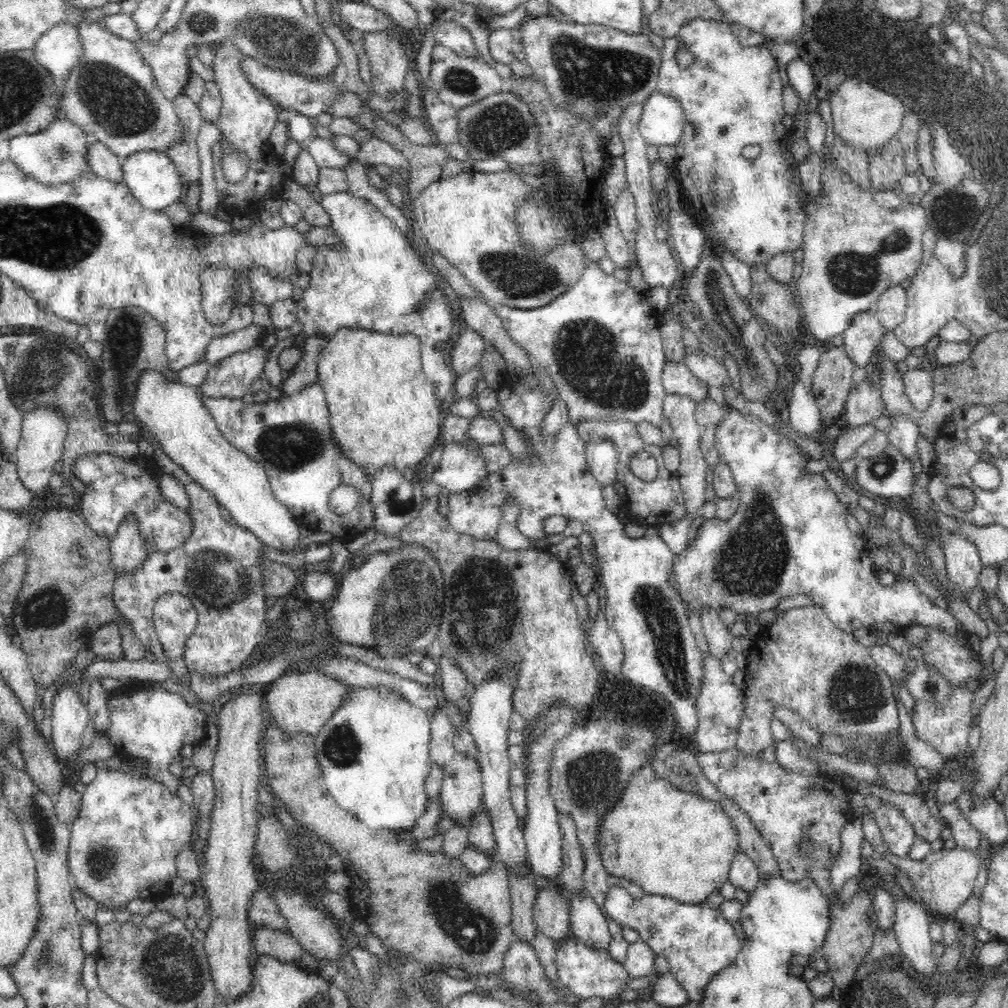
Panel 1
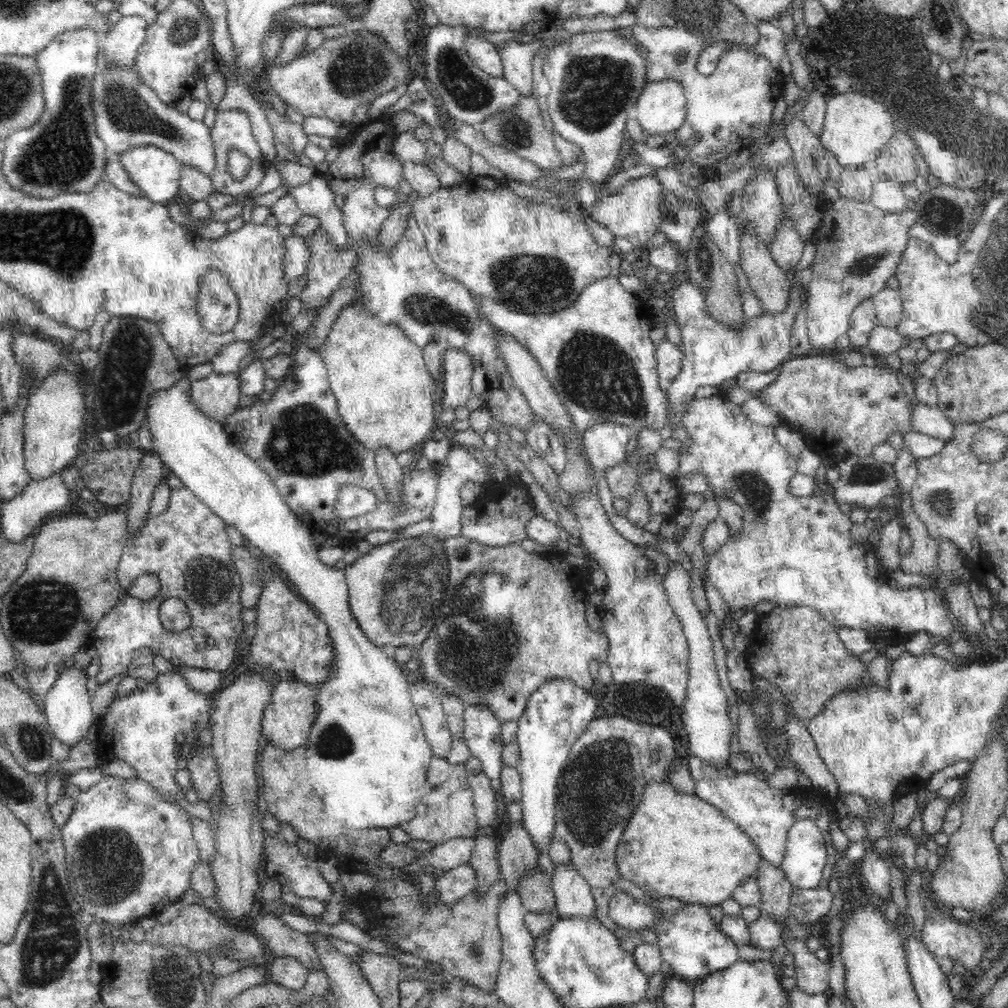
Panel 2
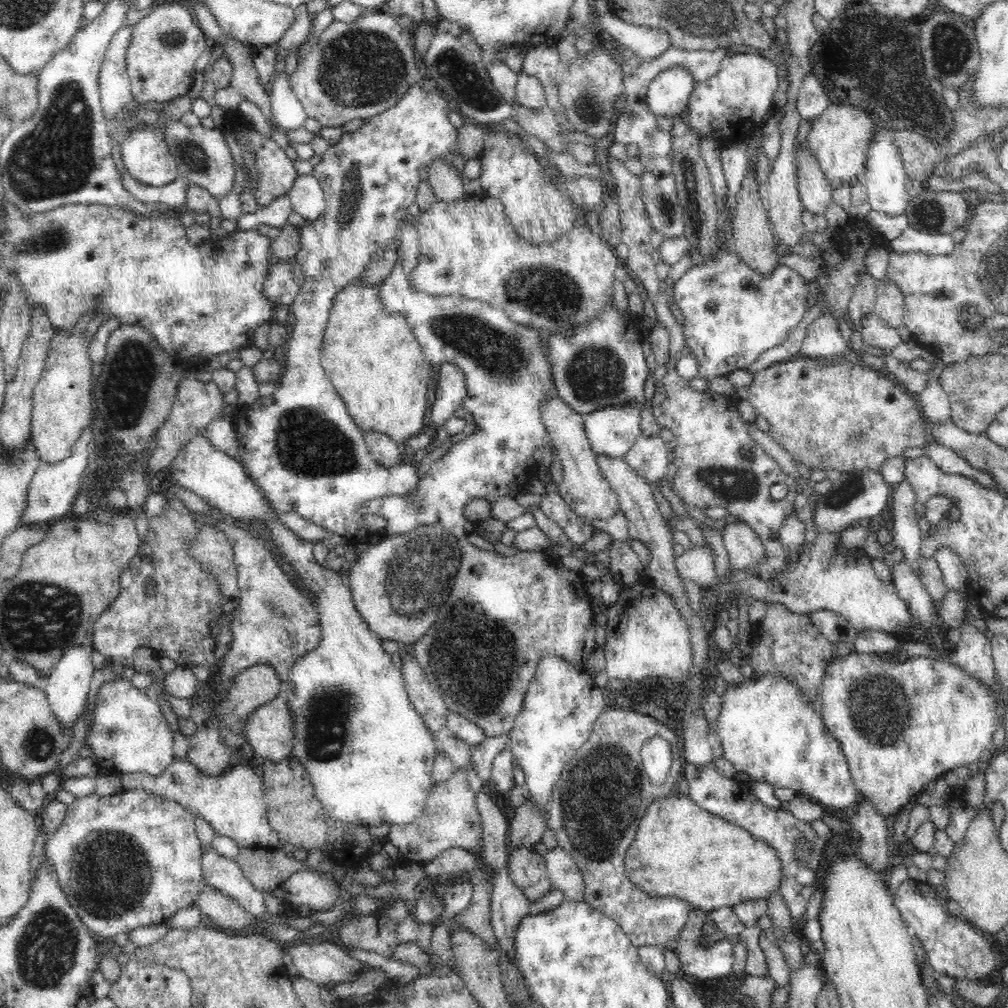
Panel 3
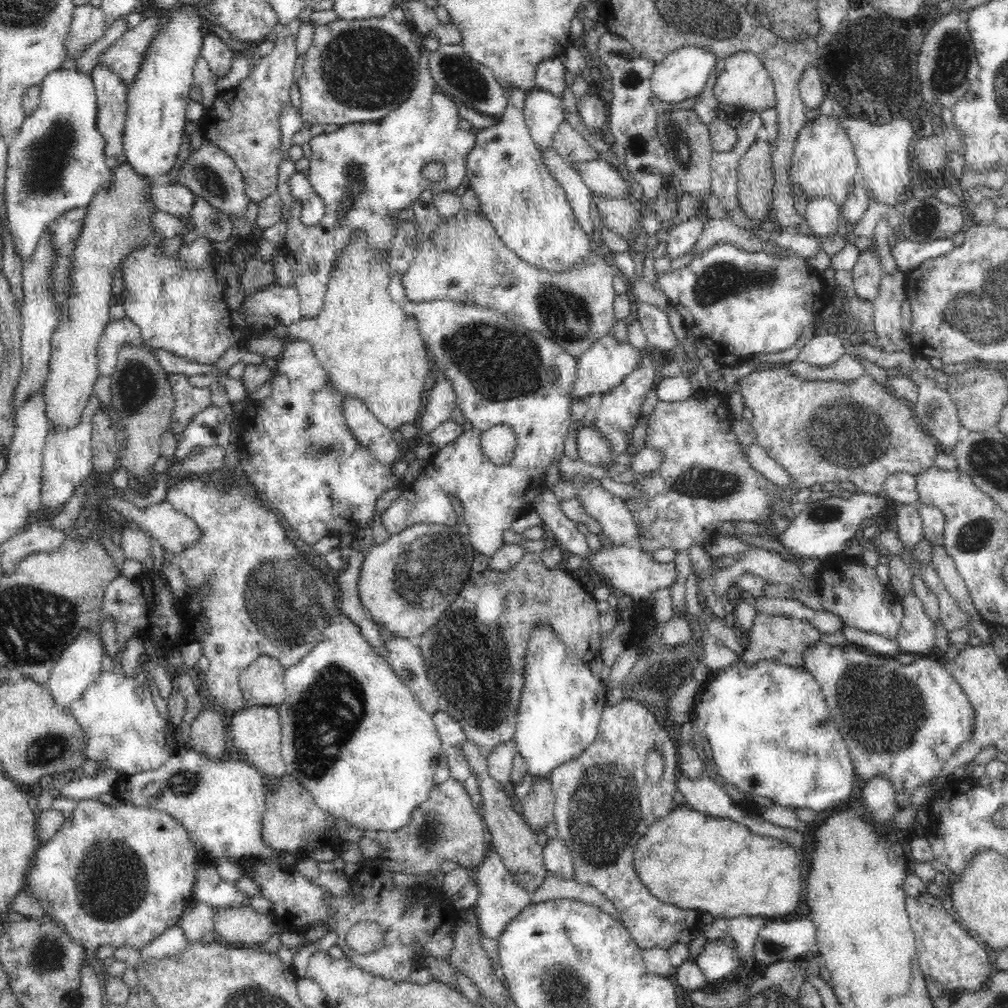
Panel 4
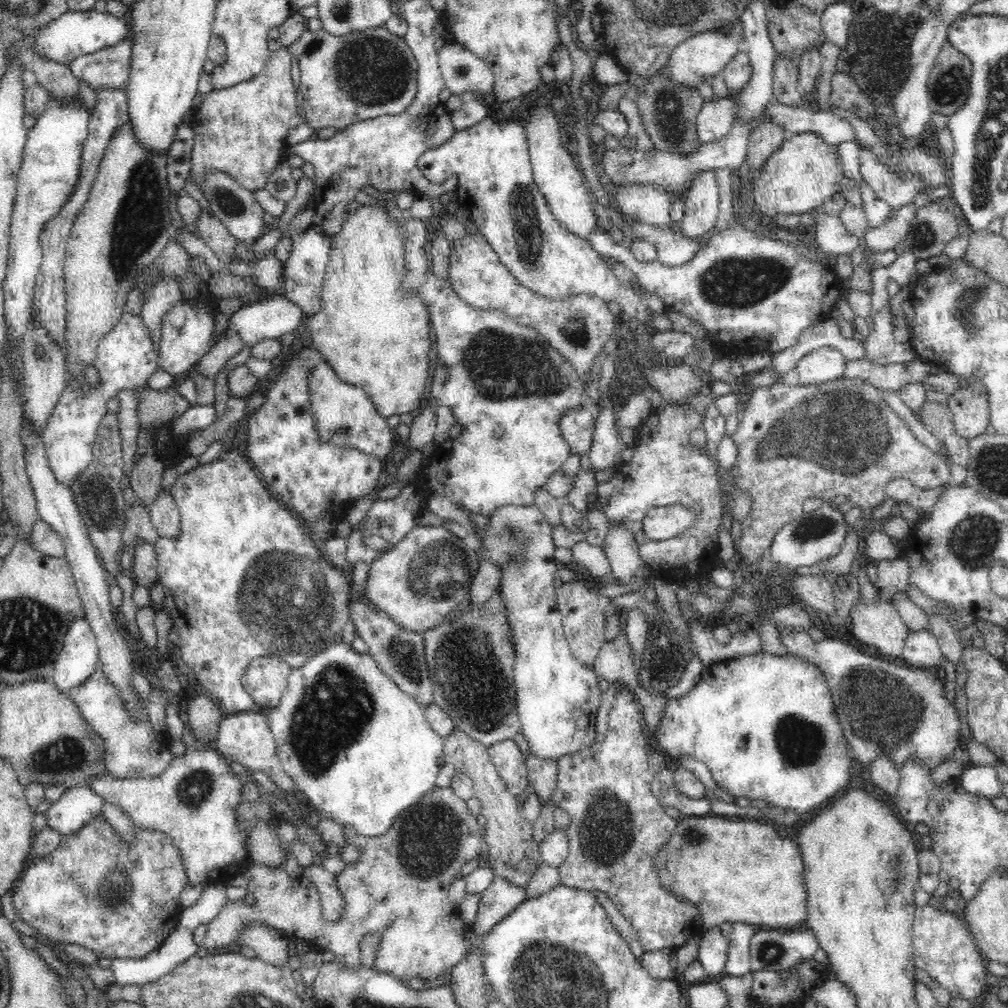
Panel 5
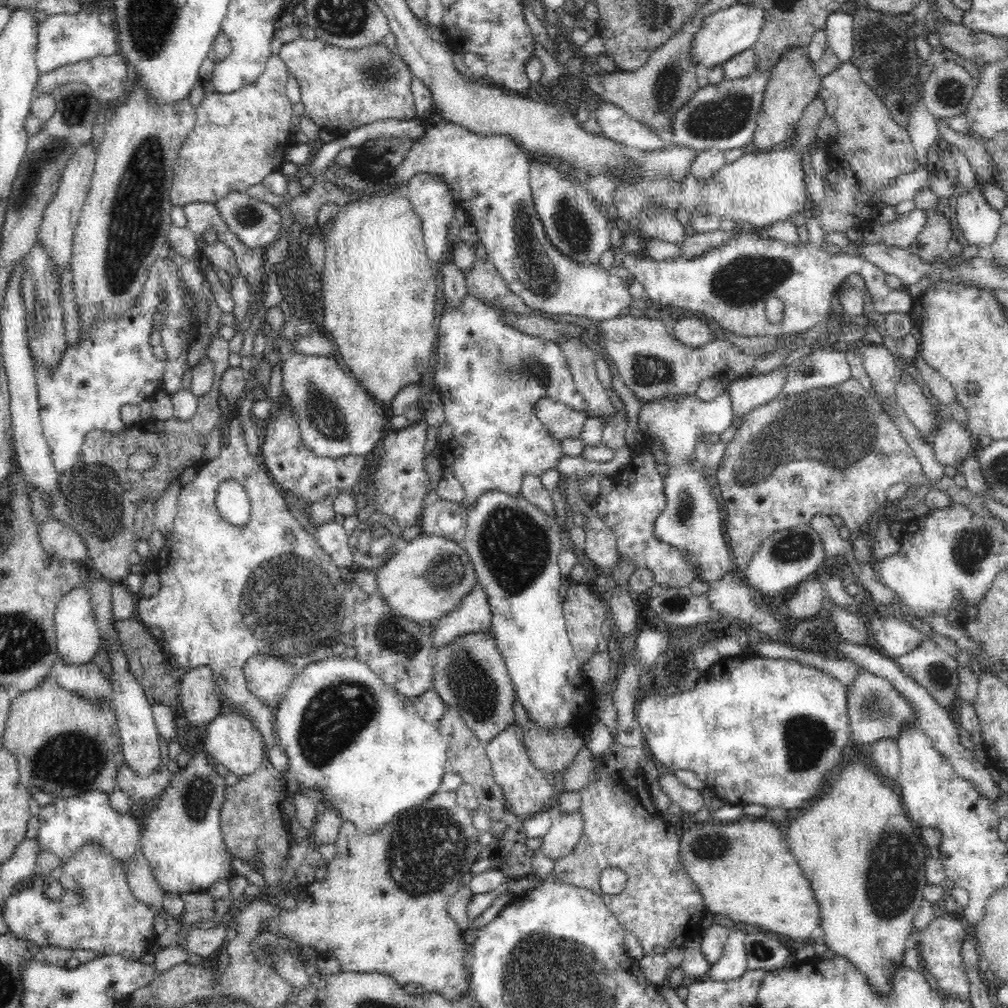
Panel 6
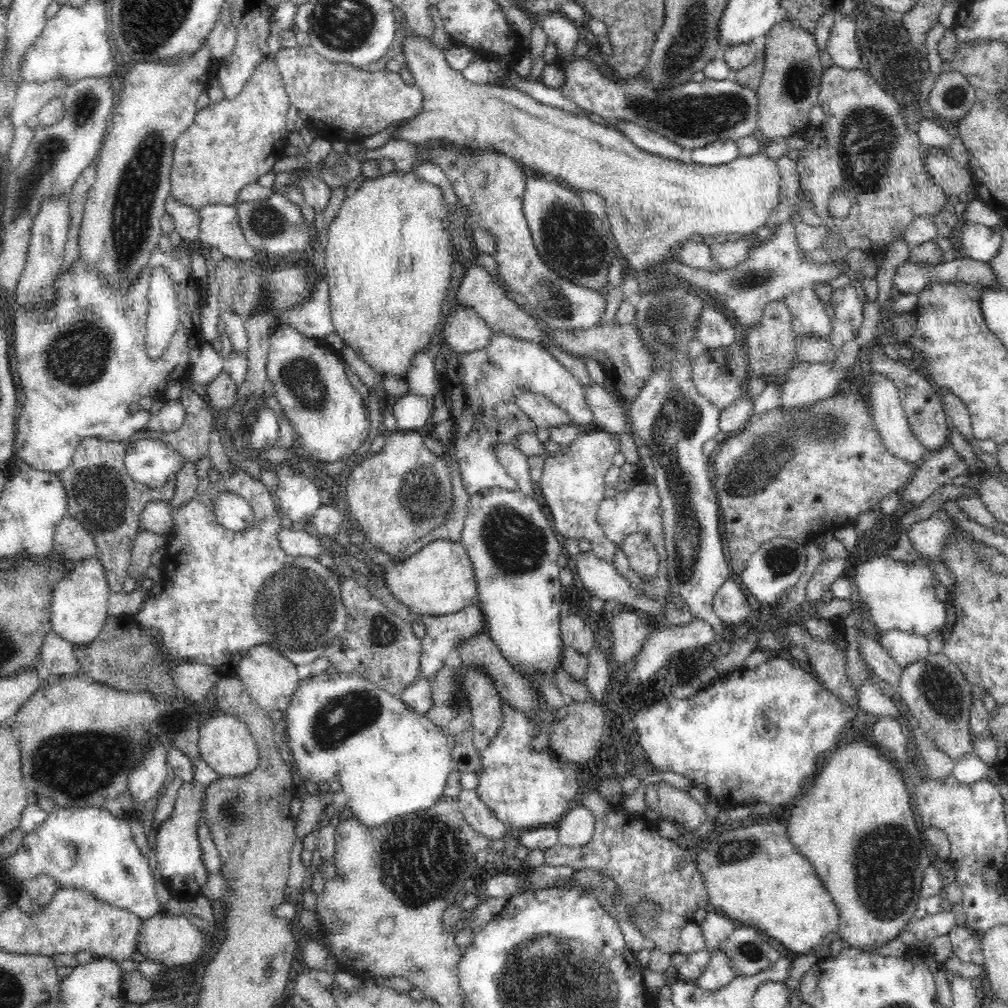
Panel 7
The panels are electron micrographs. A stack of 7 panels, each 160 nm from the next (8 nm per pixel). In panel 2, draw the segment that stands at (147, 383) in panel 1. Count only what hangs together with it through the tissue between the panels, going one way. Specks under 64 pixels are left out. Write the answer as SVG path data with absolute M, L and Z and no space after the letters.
M184 373L183 377L176 383L172 388L168 390L154 390L153 396L149 400L148 408L146 408L146 420L148 426L150 426L151 433L153 435L153 448L152 452L160 455L160 459L164 462L165 466L169 468L208 508L219 516L225 524L234 526L240 534L245 538L249 546L258 548L264 552L264 557L270 556L270 560L274 560L278 564L278 568L282 568L282 572L286 572L285 578L292 578L290 582L296 586L296 590L300 592L300 596L304 598L304 601L316 612L322 623L328 627L330 636L332 638L332 646L336 650L336 668L332 670L332 678L328 678L327 681L321 683L315 683L318 686L318 713L315 716L314 726L308 734L308 742L306 742L306 754L305 759L309 768L309 781L316 793L316 796L324 802L324 810L328 816L348 816L348 812L352 810L354 812L354 818L358 816L358 822L360 822L360 828L381 828L390 829L393 826L399 826L412 820L418 811L418 806L421 800L427 795L430 787L427 782L428 766L433 752L431 751L430 744L425 738L424 728L418 713L416 712L414 703L411 699L411 691L409 690L409 678L407 673L404 671L403 666L395 662L393 658L390 658L388 654L382 652L380 647L377 647L369 639L361 633L360 626L353 619L353 614L349 609L349 588L345 579L345 569L341 565L341 571L337 572L337 566L329 567L324 564L318 558L317 547L312 544L311 530L306 528L306 525L292 512L292 509L284 502L284 499L280 496L277 491L277 486L272 482L267 472L264 472L259 467L259 463L252 460L246 453L242 452L239 447L234 444L228 433L224 430L224 423L214 419L208 418L206 414L200 412L200 409L196 404L192 403L192 391L191 391L191 380L188 379L188 375Z

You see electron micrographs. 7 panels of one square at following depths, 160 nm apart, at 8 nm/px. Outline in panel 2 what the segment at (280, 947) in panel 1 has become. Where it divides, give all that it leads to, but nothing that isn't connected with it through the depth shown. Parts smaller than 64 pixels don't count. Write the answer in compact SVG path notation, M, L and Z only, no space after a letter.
M272 956L268 963L269 980L288 990L300 990L308 980L309 970L295 958Z

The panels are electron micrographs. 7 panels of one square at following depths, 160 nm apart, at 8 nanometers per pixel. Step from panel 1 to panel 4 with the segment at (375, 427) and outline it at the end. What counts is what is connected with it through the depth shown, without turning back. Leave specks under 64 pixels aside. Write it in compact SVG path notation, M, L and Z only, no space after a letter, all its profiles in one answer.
M364 233L354 234L350 246L344 248L342 256L336 260L336 268L326 285L322 310L314 318L303 317L287 326L286 338L309 342L334 388L345 397L361 400L384 426L394 430L406 422L414 424L418 418L429 366L428 351L416 319L405 313L388 292L388 269L389 262L374 256L373 250L369 250Z

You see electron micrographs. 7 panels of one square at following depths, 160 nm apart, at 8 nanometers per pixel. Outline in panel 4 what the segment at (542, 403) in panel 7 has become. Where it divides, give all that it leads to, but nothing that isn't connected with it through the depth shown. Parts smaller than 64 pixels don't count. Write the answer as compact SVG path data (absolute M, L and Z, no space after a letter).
M585 420L576 434L578 458L595 466L607 467L615 460L610 454L608 441L604 441L602 433L592 427L592 421Z

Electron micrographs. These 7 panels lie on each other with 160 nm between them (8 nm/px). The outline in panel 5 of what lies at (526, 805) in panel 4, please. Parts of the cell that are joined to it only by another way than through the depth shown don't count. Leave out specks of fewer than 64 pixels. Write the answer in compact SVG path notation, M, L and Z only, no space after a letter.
M532 751L525 758L528 769L531 790L538 795L542 806L547 804L556 790L556 774L558 774L557 761L544 761L538 759Z

